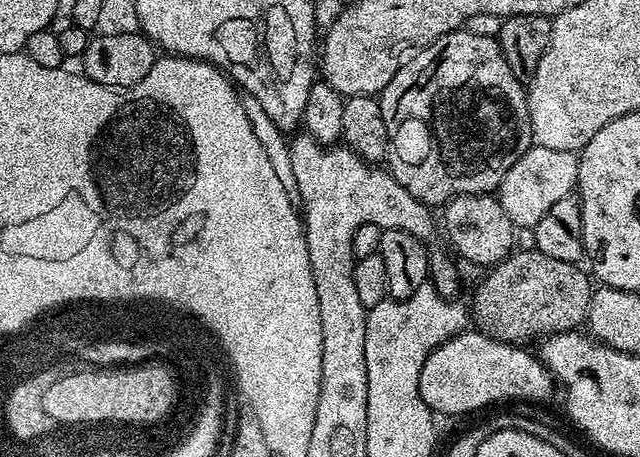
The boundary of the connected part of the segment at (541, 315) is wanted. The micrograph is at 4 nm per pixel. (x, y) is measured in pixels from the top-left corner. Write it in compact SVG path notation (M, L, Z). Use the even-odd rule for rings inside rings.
M520 249L492 266L473 293L471 317L476 328L496 341L524 346L553 333L565 333L586 324L594 282L580 264L551 259L538 249ZM590 281L590 282L589 282ZM537 337L537 338L536 338Z

